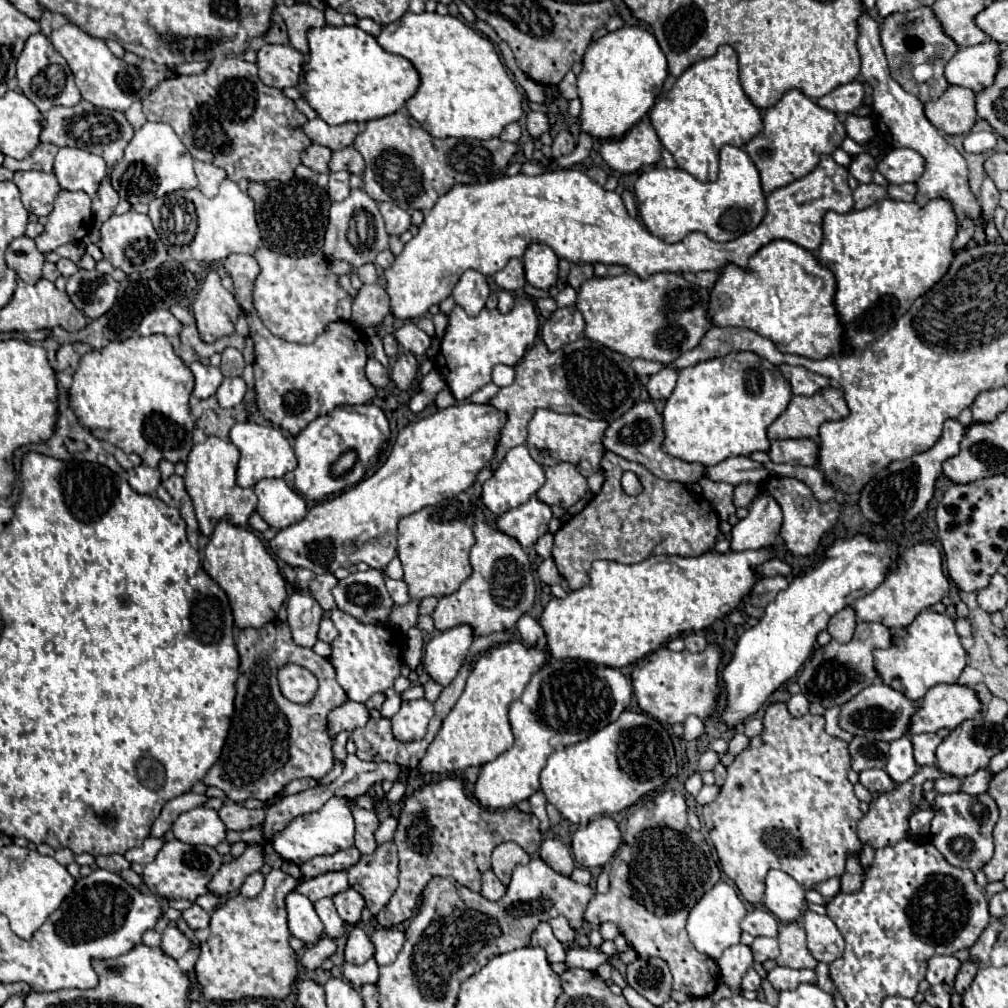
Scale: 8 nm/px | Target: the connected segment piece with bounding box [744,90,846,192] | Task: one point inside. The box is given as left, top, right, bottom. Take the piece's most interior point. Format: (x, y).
(796, 130)

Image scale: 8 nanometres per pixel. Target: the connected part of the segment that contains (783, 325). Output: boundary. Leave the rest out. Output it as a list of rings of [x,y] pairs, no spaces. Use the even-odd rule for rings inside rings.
[[[772,240],[750,258],[748,272],[734,264],[722,268],[720,278],[710,294],[710,316],[712,324],[716,326],[744,326],[764,338],[770,338],[780,352],[806,356],[810,360],[824,360],[830,356],[852,352],[852,348],[846,344],[846,336],[834,308],[834,292],[834,274],[818,262],[814,252],[804,250],[790,240]]]

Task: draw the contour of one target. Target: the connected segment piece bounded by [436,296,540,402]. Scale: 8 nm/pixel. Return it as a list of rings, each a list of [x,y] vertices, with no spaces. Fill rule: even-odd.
[[[518,296],[510,312],[484,308],[478,316],[468,316],[460,306],[454,306],[454,310],[448,314],[448,328],[436,356],[436,370],[446,380],[454,398],[458,402],[464,402],[470,394],[492,380],[492,368],[496,364],[516,366],[528,346],[534,344],[538,330],[538,312],[528,296]]]

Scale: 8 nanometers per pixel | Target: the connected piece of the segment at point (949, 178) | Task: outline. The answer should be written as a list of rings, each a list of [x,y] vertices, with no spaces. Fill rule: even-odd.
[[[862,12],[858,24],[860,24],[858,52],[860,52],[860,58],[862,58],[862,76],[874,90],[872,108],[874,108],[876,118],[878,118],[878,130],[882,132],[884,140],[892,148],[912,148],[912,150],[920,152],[924,156],[924,160],[926,160],[926,172],[916,182],[916,186],[918,186],[916,202],[926,204],[928,200],[942,196],[942,198],[952,202],[958,220],[964,220],[966,216],[972,216],[974,220],[978,220],[982,210],[980,210],[980,202],[974,198],[974,194],[968,188],[966,160],[962,158],[962,154],[958,154],[958,150],[954,146],[950,146],[942,138],[942,134],[924,116],[924,104],[914,94],[908,94],[890,76],[888,62],[886,62],[886,56],[884,56],[882,44],[880,44],[880,26],[878,26],[878,22],[868,12]]]

